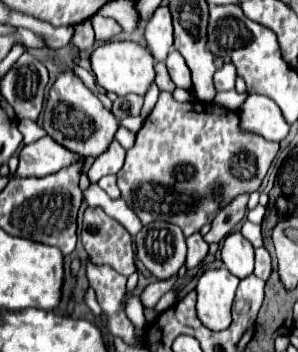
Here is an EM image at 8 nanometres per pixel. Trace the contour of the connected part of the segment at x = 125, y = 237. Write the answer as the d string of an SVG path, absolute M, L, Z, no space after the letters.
M101 207L89 209L91 215L83 215L81 243L93 265L111 265L117 273L129 277L135 271L133 265L133 235L113 221Z

